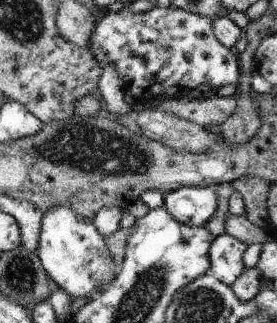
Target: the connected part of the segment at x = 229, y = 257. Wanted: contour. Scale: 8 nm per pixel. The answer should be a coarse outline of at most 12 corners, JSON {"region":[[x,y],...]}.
{"region":[[224,233],[213,240],[210,274],[232,286],[246,269],[249,244]]}

